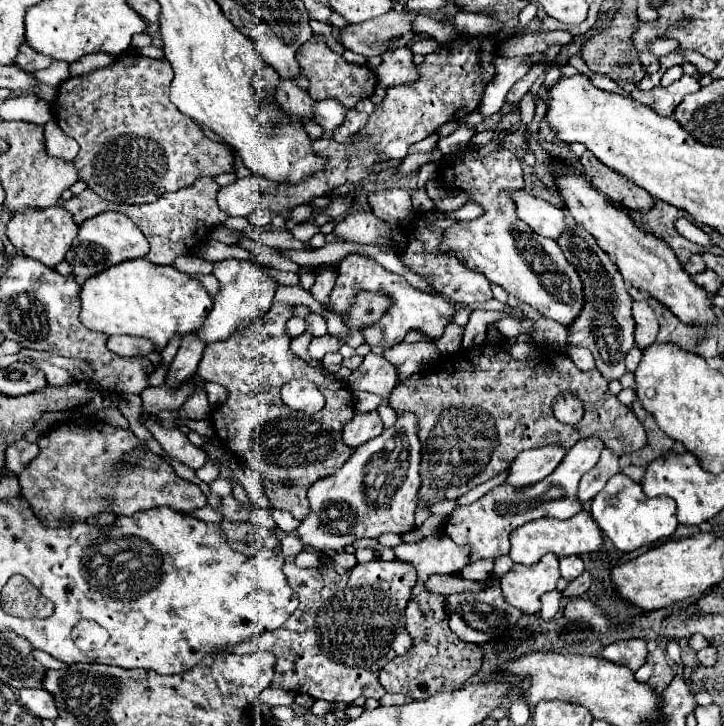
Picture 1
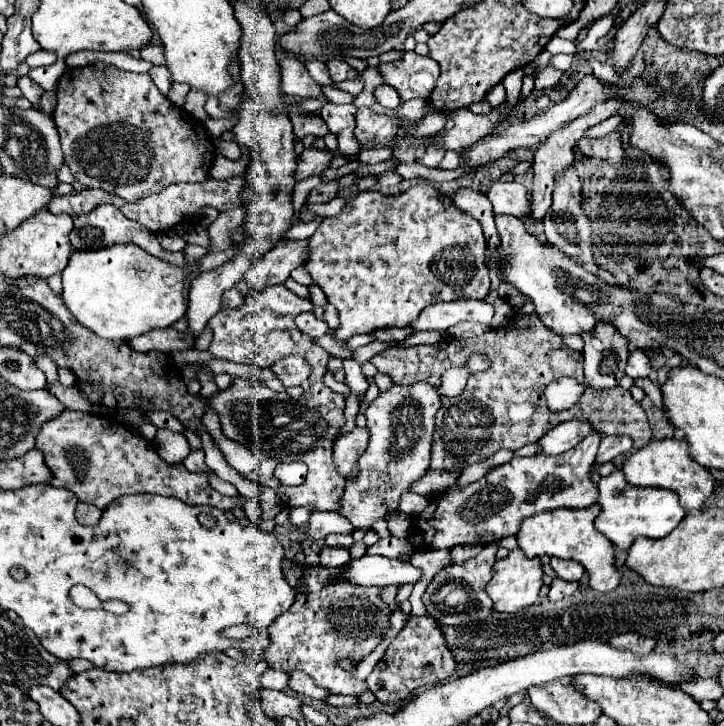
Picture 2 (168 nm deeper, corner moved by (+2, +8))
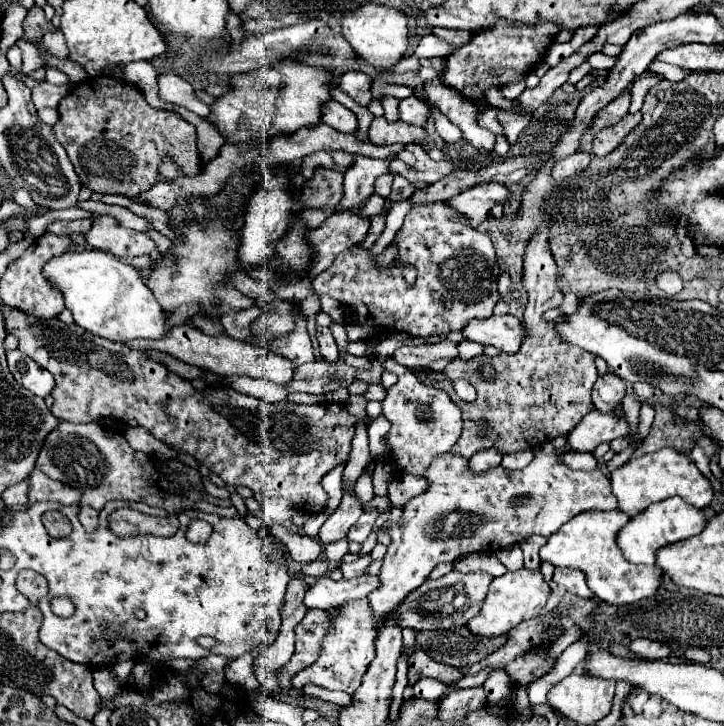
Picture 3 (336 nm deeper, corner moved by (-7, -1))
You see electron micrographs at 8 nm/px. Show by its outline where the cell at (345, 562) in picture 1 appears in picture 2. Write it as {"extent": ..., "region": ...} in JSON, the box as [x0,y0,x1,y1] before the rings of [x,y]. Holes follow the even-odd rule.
{"extent":[320,546,350,567],"region":[[[325,546],[320,554],[320,565],[325,567],[342,567],[350,561],[350,551],[344,548],[333,548]]]}

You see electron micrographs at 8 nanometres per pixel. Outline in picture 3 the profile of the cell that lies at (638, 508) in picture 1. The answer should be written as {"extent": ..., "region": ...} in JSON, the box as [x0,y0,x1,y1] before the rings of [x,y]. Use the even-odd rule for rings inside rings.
{"extent":[616,497,706,565],"region":[[[670,497],[664,501],[658,501],[650,505],[650,509],[644,509],[642,513],[628,519],[628,523],[616,533],[616,545],[620,547],[622,555],[630,563],[644,563],[654,565],[654,551],[658,547],[690,539],[692,535],[698,535],[706,525],[706,517],[700,509],[694,509],[692,505],[686,505],[682,497]]]}

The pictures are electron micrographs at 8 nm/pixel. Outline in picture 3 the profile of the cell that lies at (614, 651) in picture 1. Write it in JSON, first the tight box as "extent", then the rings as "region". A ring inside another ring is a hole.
{"extent":[628,639,670,659],"region":[[[636,639],[628,645],[630,653],[634,653],[636,657],[642,659],[664,659],[668,657],[670,649],[658,641],[650,641],[650,639]]]}

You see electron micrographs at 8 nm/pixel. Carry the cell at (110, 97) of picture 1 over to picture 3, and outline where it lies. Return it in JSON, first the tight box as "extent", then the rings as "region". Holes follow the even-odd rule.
{"extent":[52,75,202,201],"region":[[[102,75],[102,77],[90,77],[82,83],[76,83],[70,87],[70,91],[72,93],[68,93],[58,105],[60,119],[52,129],[54,129],[56,139],[66,149],[76,169],[76,175],[80,177],[80,183],[84,187],[100,195],[122,195],[136,201],[142,193],[152,189],[152,185],[158,181],[160,165],[162,165],[162,159],[166,157],[170,157],[170,161],[174,161],[180,173],[184,175],[202,173],[202,159],[196,147],[196,127],[184,121],[174,111],[150,107],[144,93],[132,83],[126,83],[120,77]]]}

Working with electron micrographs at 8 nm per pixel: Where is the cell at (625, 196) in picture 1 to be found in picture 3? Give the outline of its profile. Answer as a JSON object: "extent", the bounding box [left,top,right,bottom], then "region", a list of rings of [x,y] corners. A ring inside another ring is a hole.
{"extent":[592,113,642,157],"region":[[[628,113],[618,125],[614,125],[610,129],[604,129],[604,133],[598,133],[594,137],[592,153],[596,157],[606,157],[608,153],[612,153],[624,141],[624,137],[640,123],[640,119],[642,119],[642,113],[636,113],[636,115]]]}

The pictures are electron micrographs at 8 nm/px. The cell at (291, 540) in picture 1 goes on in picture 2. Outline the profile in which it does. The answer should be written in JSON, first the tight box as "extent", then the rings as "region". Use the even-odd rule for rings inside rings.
{"extent":[301,512,353,540],"region":[[[315,512],[309,520],[309,532],[301,534],[301,540],[313,538],[321,540],[329,534],[351,534],[353,524],[345,520],[345,516],[339,516],[339,512]]]}

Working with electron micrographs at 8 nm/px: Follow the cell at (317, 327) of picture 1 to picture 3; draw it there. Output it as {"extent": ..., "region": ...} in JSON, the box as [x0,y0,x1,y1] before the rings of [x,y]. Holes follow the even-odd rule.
{"extent":[316,327,338,361],"region":[[[316,327],[316,335],[318,335],[322,357],[326,357],[328,361],[336,361],[338,359],[338,347],[336,347],[336,341],[334,341],[330,329],[328,327]]]}

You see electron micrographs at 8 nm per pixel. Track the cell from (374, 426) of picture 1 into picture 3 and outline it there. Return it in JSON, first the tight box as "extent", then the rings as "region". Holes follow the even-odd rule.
{"extent":[320,483,362,543],"region":[[[342,483],[342,503],[340,507],[328,517],[328,521],[320,527],[320,541],[322,543],[330,543],[330,541],[338,541],[344,539],[348,529],[358,521],[358,517],[362,515],[362,503],[354,491],[352,483]]]}

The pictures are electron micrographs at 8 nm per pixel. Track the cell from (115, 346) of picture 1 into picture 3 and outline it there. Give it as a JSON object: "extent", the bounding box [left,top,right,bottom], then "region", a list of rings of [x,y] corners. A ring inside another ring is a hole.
{"extent":[128,325,292,383],"region":[[[178,325],[178,327],[172,327],[170,333],[158,341],[148,341],[148,339],[134,339],[134,341],[128,341],[128,345],[132,349],[142,349],[142,351],[148,351],[148,349],[156,349],[156,351],[162,351],[162,353],[168,353],[188,365],[194,365],[194,367],[202,367],[202,369],[210,369],[210,371],[216,371],[220,375],[250,375],[250,377],[260,377],[260,379],[268,379],[272,383],[286,383],[292,379],[292,365],[290,361],[286,361],[284,357],[272,353],[270,349],[262,347],[262,345],[252,345],[252,343],[242,343],[242,341],[236,341],[228,335],[220,335],[220,337],[210,337],[210,335],[204,335],[200,329],[192,327],[192,325]]]}

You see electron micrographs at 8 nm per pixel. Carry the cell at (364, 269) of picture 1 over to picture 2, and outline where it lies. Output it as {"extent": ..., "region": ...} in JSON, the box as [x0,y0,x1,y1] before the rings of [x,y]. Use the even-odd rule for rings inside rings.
{"extent":[411,300,493,330],"region":[[[455,300],[455,302],[437,302],[427,306],[421,316],[411,324],[413,330],[447,330],[463,320],[475,320],[491,324],[493,304],[485,300]]]}

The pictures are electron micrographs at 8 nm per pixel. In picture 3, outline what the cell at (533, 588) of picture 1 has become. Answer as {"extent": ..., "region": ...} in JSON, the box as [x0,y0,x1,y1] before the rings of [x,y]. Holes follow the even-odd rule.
{"extent":[466,567,550,637],"region":[[[522,567],[518,571],[508,571],[492,581],[488,597],[482,605],[482,613],[478,617],[470,619],[466,627],[470,627],[470,631],[474,631],[476,635],[484,635],[484,637],[508,633],[512,627],[520,625],[522,621],[528,621],[528,619],[540,615],[542,609],[546,607],[548,595],[550,595],[550,587],[544,581],[540,569]]]}

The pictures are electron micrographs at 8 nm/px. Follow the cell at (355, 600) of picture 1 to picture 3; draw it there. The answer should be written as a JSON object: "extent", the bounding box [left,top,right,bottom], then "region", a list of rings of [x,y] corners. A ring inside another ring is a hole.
{"extent":[276,609,334,689],"region":[[[308,609],[306,617],[296,625],[296,651],[292,659],[276,671],[276,679],[282,689],[290,689],[292,677],[318,659],[322,651],[322,641],[330,631],[332,621],[334,615],[330,615],[330,611]]]}

